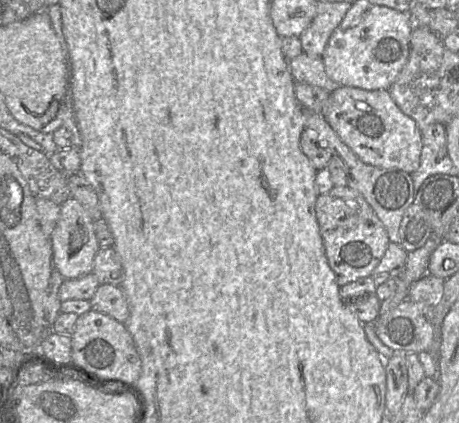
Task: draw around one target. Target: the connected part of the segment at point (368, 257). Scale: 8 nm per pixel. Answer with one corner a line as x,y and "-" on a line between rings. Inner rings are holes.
334,186
328,193
318,195
315,212
325,254
338,286
371,276
390,240
383,223
362,195
348,186

